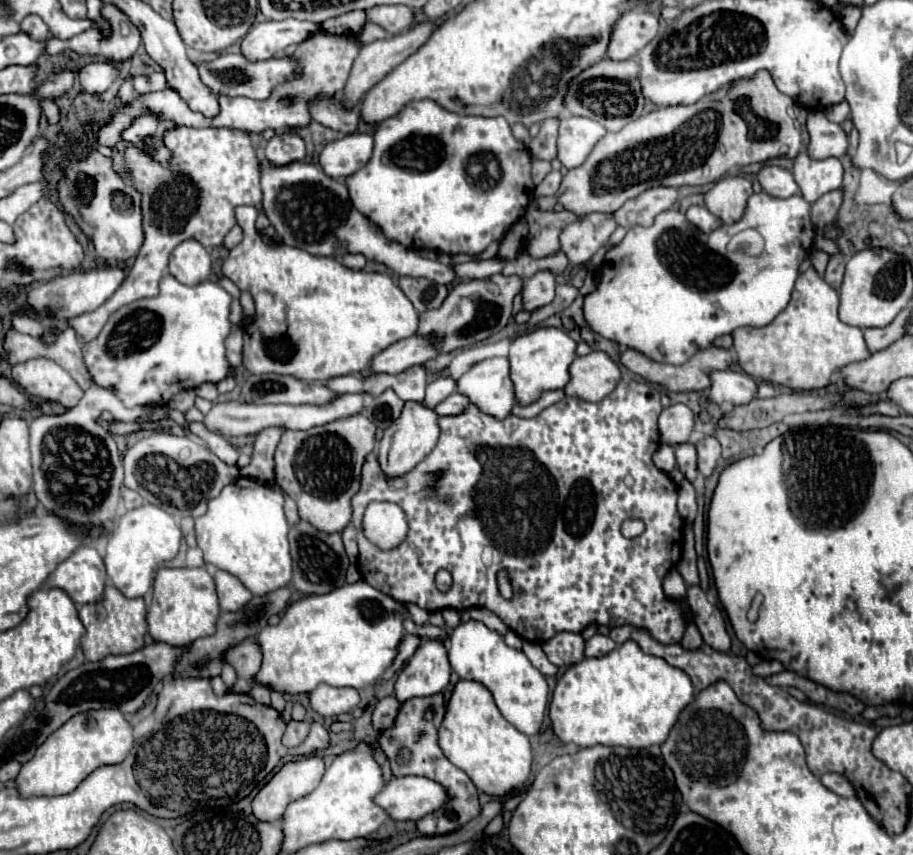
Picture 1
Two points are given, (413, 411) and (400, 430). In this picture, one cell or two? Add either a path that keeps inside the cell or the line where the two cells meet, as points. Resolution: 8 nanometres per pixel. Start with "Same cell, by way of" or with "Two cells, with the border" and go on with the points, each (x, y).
Same cell, by way of (408, 419)

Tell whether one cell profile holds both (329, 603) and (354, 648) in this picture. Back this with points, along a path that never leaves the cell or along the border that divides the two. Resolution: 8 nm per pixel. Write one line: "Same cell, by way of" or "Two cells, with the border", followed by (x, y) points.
Same cell, by way of (340, 626)

